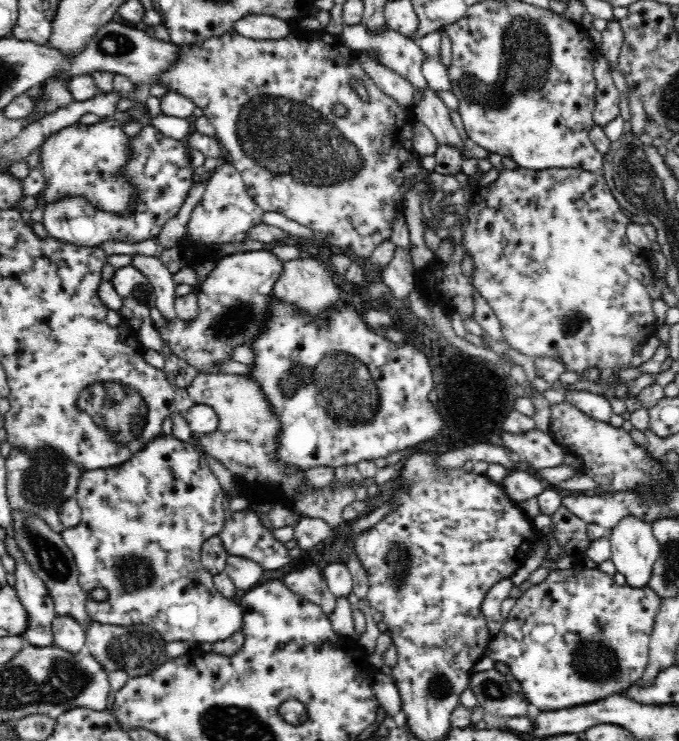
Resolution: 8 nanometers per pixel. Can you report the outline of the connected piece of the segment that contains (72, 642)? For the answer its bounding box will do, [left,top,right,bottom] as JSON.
[51,617,86,654]

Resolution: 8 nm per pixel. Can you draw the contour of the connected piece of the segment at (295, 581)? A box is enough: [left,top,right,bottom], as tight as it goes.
[281,564,337,614]

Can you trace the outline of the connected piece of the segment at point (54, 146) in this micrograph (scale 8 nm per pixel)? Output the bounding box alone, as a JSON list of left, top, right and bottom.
[40,117,139,213]

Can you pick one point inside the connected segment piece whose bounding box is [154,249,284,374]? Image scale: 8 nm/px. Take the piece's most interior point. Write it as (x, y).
(236, 298)

